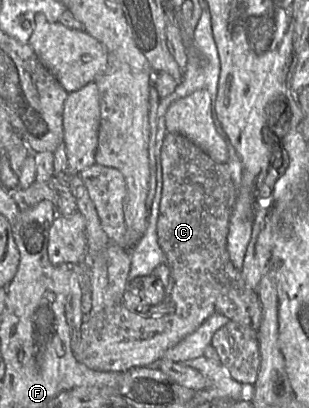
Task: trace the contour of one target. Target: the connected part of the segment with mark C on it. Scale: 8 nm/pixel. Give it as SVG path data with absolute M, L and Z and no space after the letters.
M167 133L161 147L160 166L162 190L156 232L158 244L166 255L171 269L172 287L169 295L145 314L129 311L122 298L126 291L131 267L130 250L110 243L103 253L94 257L91 279L87 272L82 277L82 311L84 313L80 335L71 331L71 347L75 359L94 371L126 372L137 367L146 367L163 358L164 353L194 332L214 312L230 321L247 325L258 331L262 319L262 305L257 292L249 288L227 250L227 234L236 205L241 182L239 157L226 163L214 161L206 152L187 137Z

